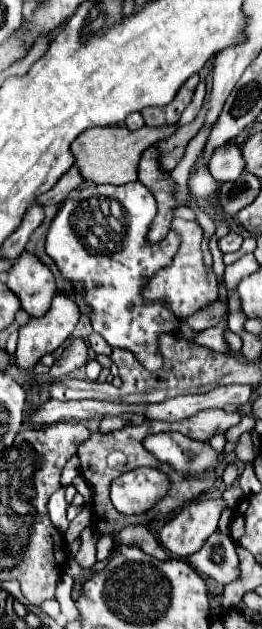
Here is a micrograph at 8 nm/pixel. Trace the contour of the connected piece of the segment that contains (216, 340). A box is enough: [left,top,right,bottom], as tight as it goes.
[194,312,230,353]

